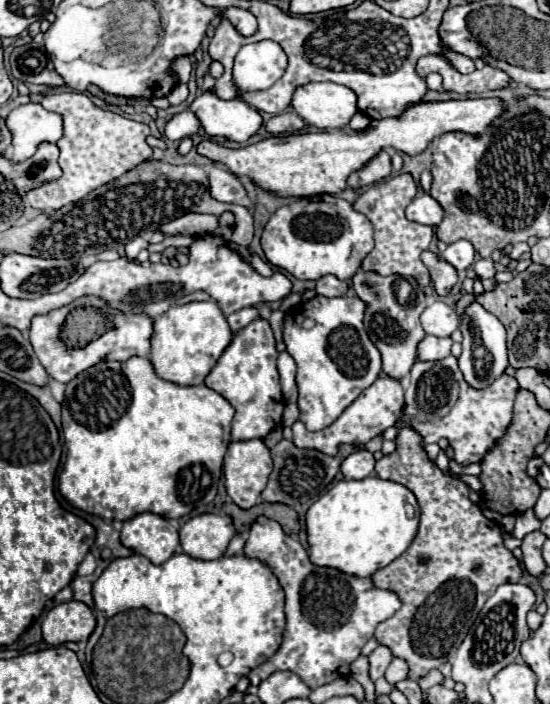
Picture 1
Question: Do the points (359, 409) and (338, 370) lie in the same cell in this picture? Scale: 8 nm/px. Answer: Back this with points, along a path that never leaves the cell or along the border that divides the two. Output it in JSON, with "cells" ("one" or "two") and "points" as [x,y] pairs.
{"cells":"two","points":[[299,420],[312,432],[321,431],[321,429],[329,427],[382,374]]}

